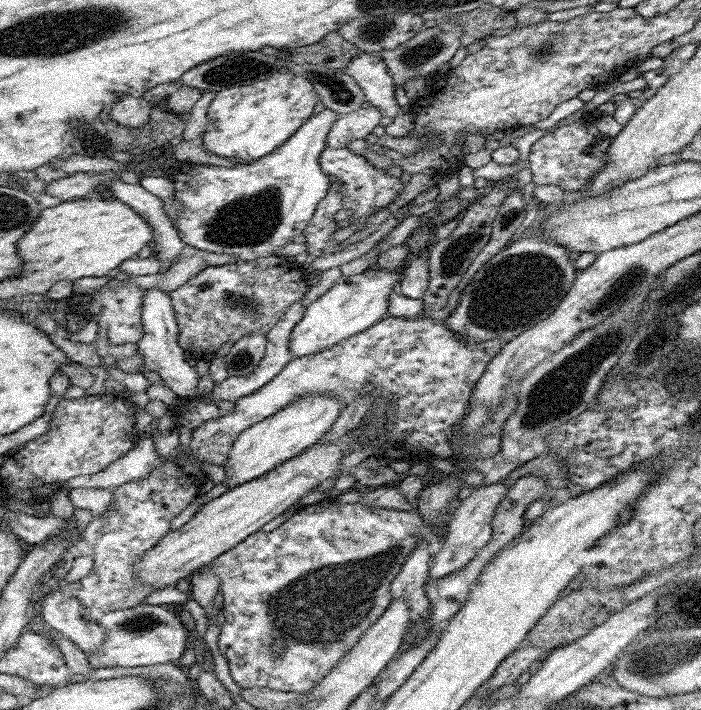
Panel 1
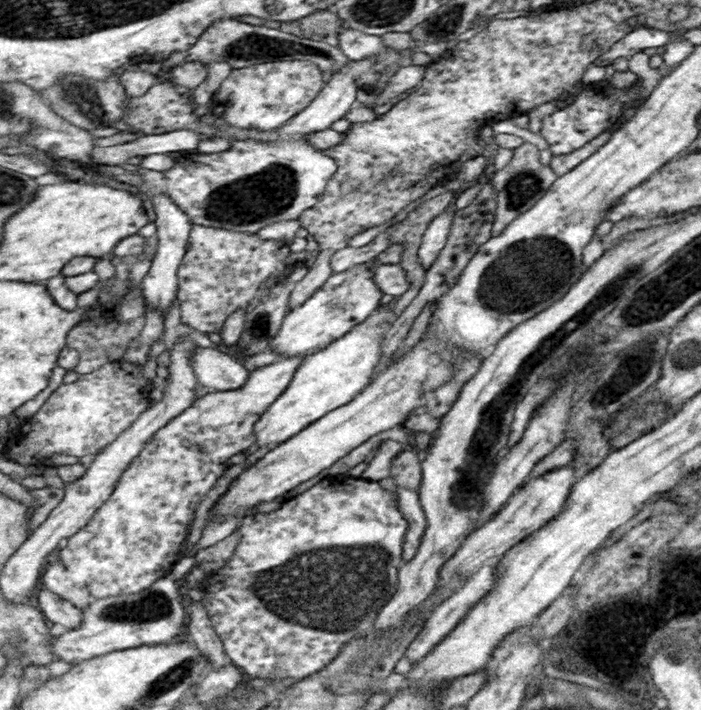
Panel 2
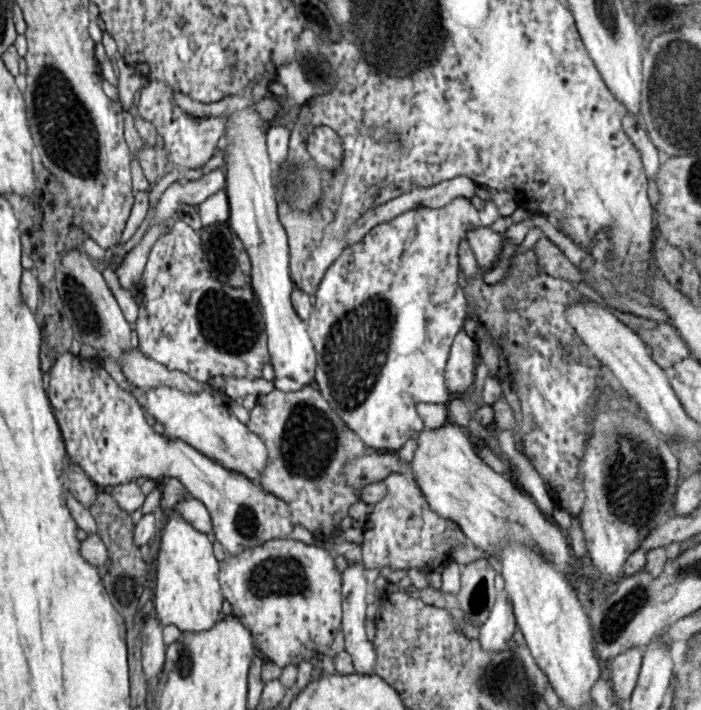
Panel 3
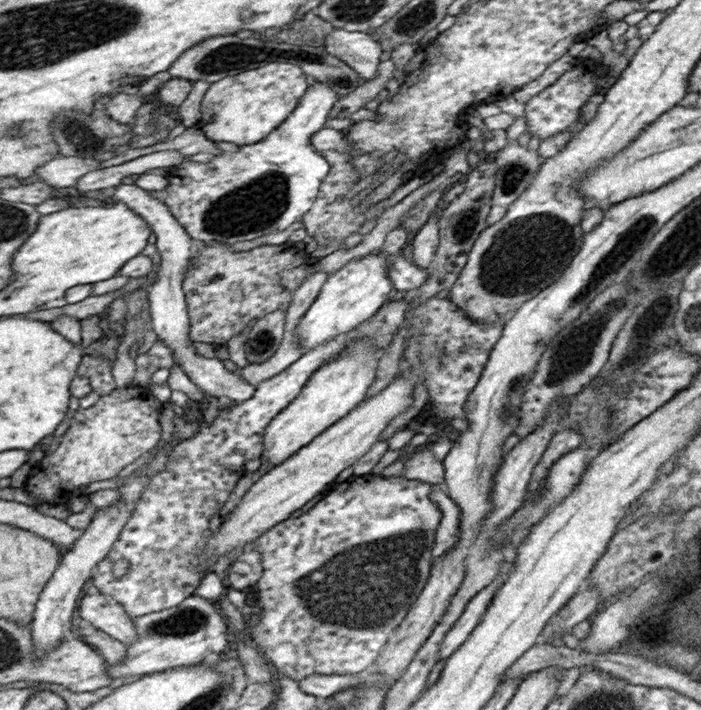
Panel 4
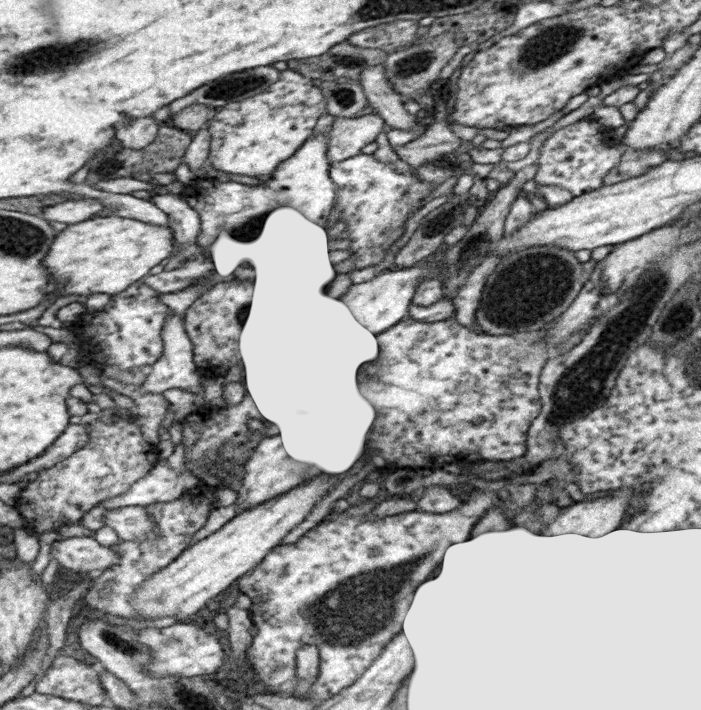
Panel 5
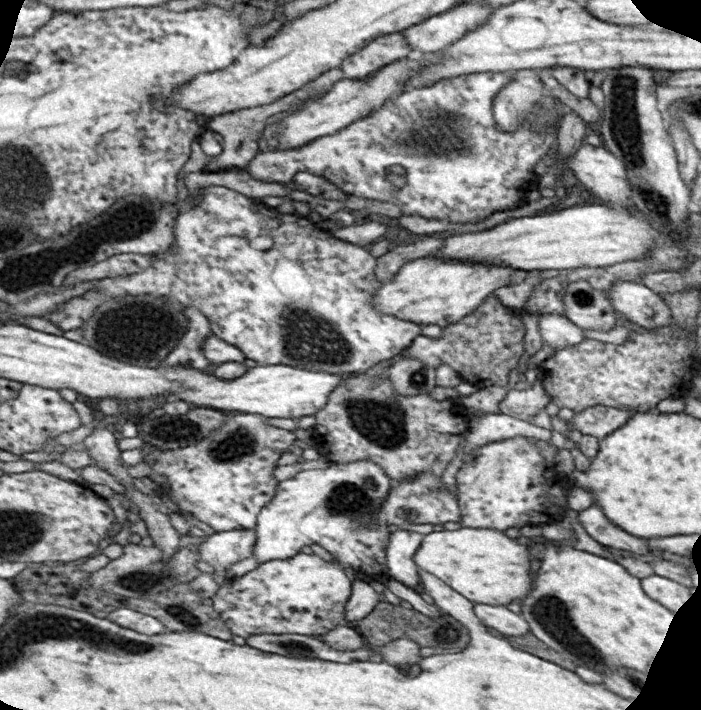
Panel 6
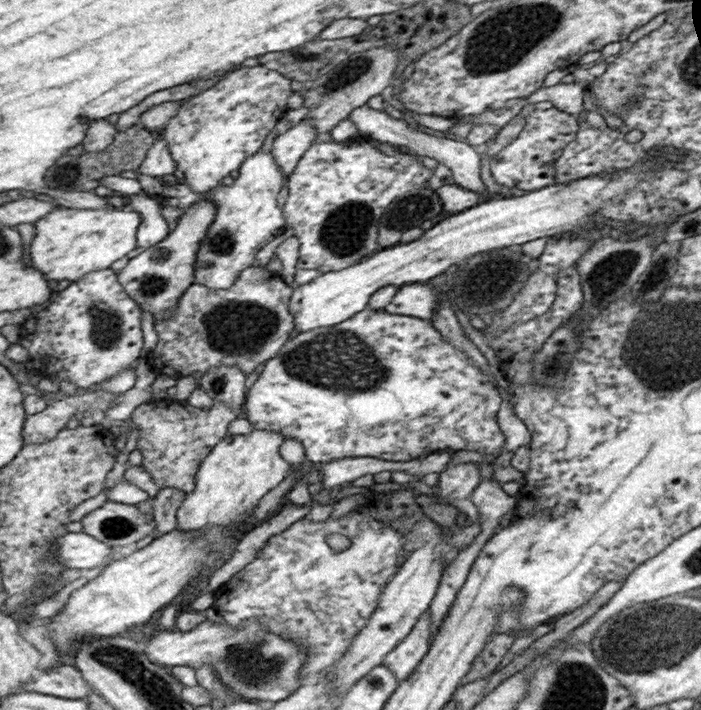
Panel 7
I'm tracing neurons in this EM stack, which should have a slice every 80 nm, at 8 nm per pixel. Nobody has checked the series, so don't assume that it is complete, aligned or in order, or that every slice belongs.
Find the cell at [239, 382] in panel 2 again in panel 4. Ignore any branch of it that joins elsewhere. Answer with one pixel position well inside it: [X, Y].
[168, 301]

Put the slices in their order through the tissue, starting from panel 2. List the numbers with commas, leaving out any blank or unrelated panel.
2, 4, 1, 5, 6, 7, 3

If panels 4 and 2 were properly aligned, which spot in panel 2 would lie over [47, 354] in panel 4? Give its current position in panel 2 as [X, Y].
[37, 325]

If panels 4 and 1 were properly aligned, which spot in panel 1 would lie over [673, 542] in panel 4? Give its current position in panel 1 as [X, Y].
[637, 592]

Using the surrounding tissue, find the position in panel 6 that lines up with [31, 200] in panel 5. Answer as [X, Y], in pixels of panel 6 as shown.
[525, 647]

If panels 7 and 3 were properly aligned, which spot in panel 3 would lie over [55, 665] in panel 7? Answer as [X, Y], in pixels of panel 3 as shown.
[602, 684]

